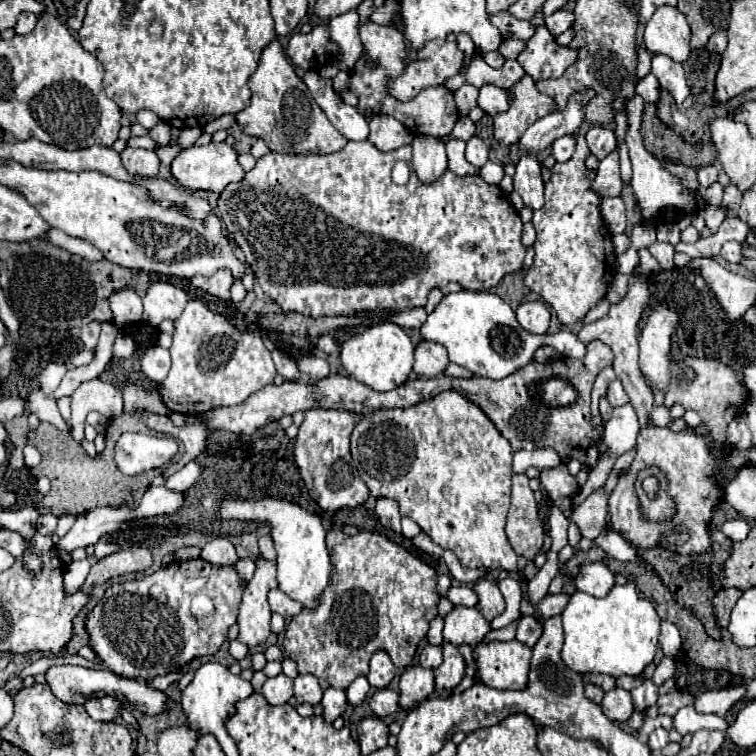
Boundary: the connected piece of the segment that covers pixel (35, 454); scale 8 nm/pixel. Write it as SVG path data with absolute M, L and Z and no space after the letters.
M27 443L27 445L23 447L23 455L25 455L25 465L27 465L29 469L41 463L41 453L39 453L39 449L33 447L31 443Z

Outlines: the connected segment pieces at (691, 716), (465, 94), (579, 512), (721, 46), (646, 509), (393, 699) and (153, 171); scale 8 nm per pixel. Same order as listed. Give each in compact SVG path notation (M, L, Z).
M683 707L674 716L673 728L685 733L694 734L699 729L721 729L727 731L729 723L719 715L701 715L693 707Z
M463 85L459 91L455 91L455 103L461 117L465 117L477 105L477 95L479 89L473 85Z
M603 489L593 491L581 507L577 507L571 515L571 521L577 523L579 531L587 539L595 539L607 525L607 495Z
M723 29L723 31L719 31L719 33L715 33L715 35L709 39L709 43L707 43L709 53L723 53L723 51L725 51L725 47L727 47L725 29Z
M637 483L637 499L641 505L641 513L645 513L649 521L665 521L665 517L673 517L673 513L677 511L673 499L667 495L667 485L661 485L659 497L655 501L649 501L647 495L639 495L639 483Z
M379 689L369 697L369 707L377 717L391 715L399 707L399 693L391 689Z
M127 147L121 153L121 161L123 161L123 167L127 169L127 173L133 177L151 179L151 177L157 177L157 173L159 173L159 159L153 151L147 151L147 149Z

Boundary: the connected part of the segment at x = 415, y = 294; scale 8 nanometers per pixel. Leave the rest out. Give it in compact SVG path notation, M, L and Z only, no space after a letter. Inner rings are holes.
M349 141L341 151L331 153L331 155L281 155L281 153L267 153L265 157L257 159L257 163L255 163L255 167L253 167L251 171L245 173L245 181L229 183L229 185L221 191L221 195L219 195L219 199L217 199L217 215L223 219L225 229L231 233L231 237L235 239L235 243L237 243L237 245L241 247L241 251L245 253L247 263L251 265L251 269L253 269L253 273L255 273L259 285L261 285L263 291L267 293L267 297L273 299L277 305L281 305L281 309L283 309L285 313L297 311L297 313L303 313L303 315L309 315L309 317L337 317L337 315L353 315L353 313L361 313L361 311L369 311L369 313L375 313L375 311L405 311L407 307L421 307L421 305L427 303L427 295L429 295L431 289L435 289L435 287L443 289L443 287L445 287L447 283L451 283L451 281L461 283L461 287L463 287L463 289L469 289L469 291L487 291L487 289L495 287L495 285L503 279L503 275L507 275L507 273L511 273L511 271L521 271L521 267L523 267L523 257L525 257L525 251L527 251L525 245L521 243L523 223L521 223L521 219L519 219L519 213L513 209L513 205L509 203L509 197L507 197L497 185L485 183L479 175L459 177L459 175L455 175L455 173L451 173L451 171L445 171L445 175L443 175L441 179L437 179L435 183L425 185L425 183L421 183L421 181L417 179L417 175L413 173L413 167L411 167L411 145L403 145L403 147L395 149L395 151L383 153L383 151L379 151L371 141ZM395 161L405 161L405 163L409 165L409 169L411 169L411 177L409 177L409 181L407 181L405 185L395 185L395 183L391 181L391 169L393 169L393 163L395 163Z

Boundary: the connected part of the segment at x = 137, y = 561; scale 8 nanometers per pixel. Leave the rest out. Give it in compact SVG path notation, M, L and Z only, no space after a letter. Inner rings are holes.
M131 547L121 549L117 553L111 553L103 559L99 559L85 581L85 587L93 587L99 583L105 583L111 577L125 575L125 573L139 573L151 567L151 551L147 547Z

